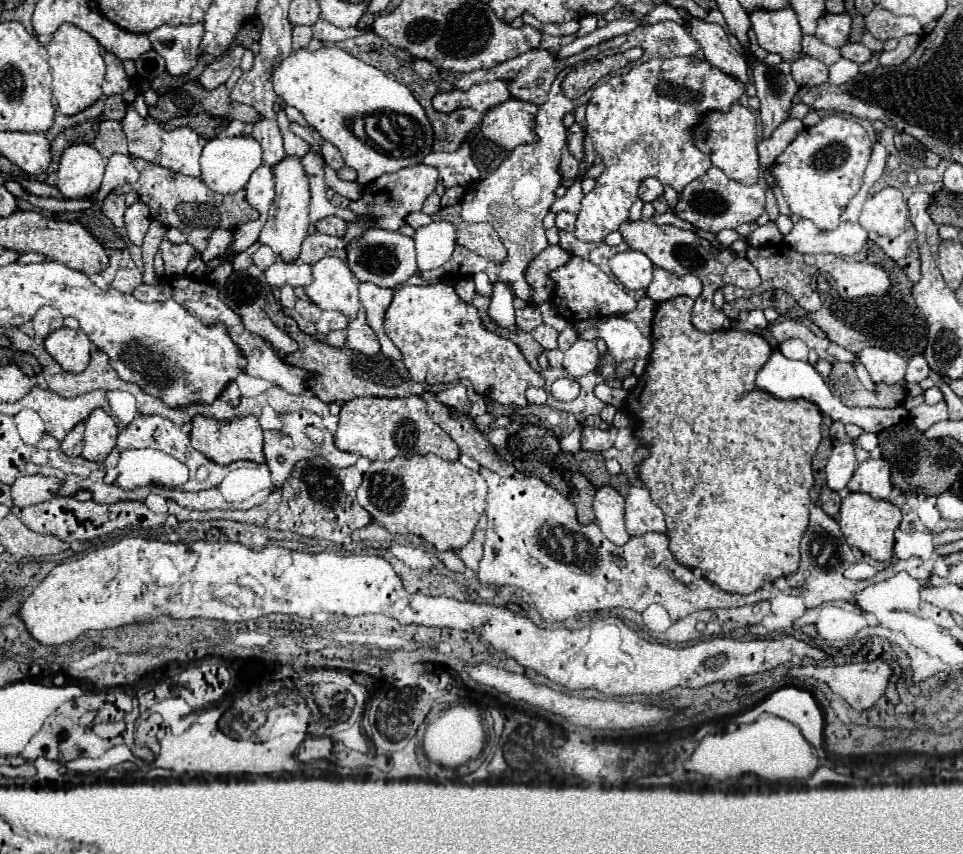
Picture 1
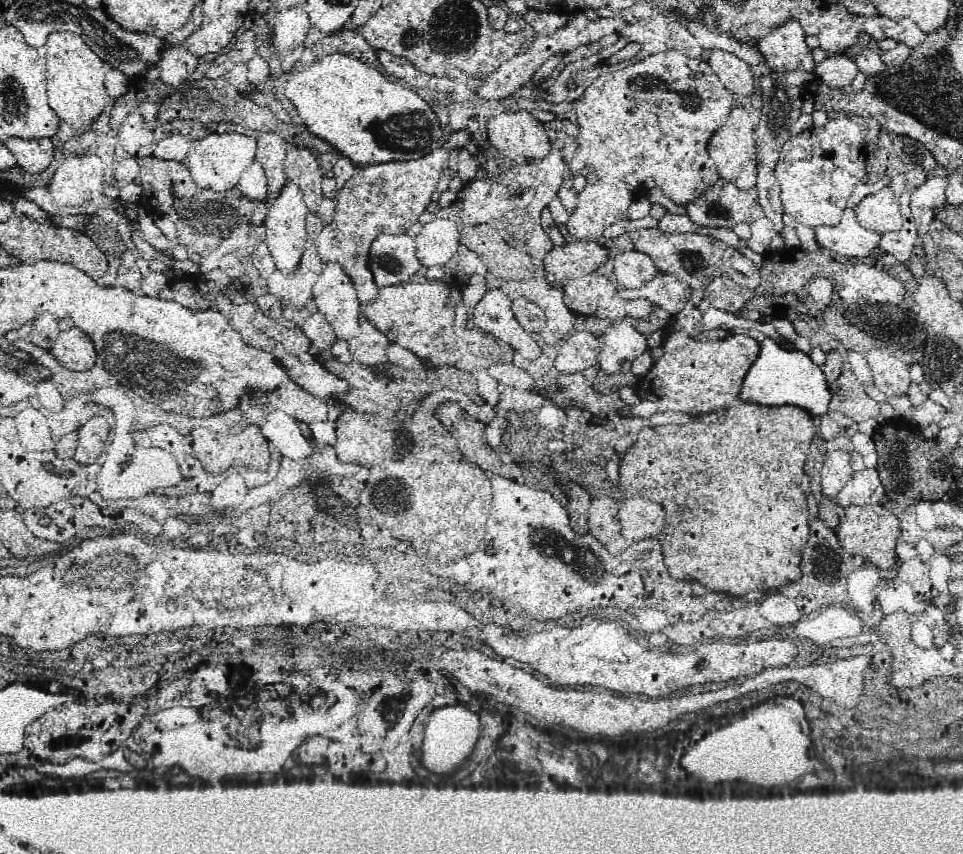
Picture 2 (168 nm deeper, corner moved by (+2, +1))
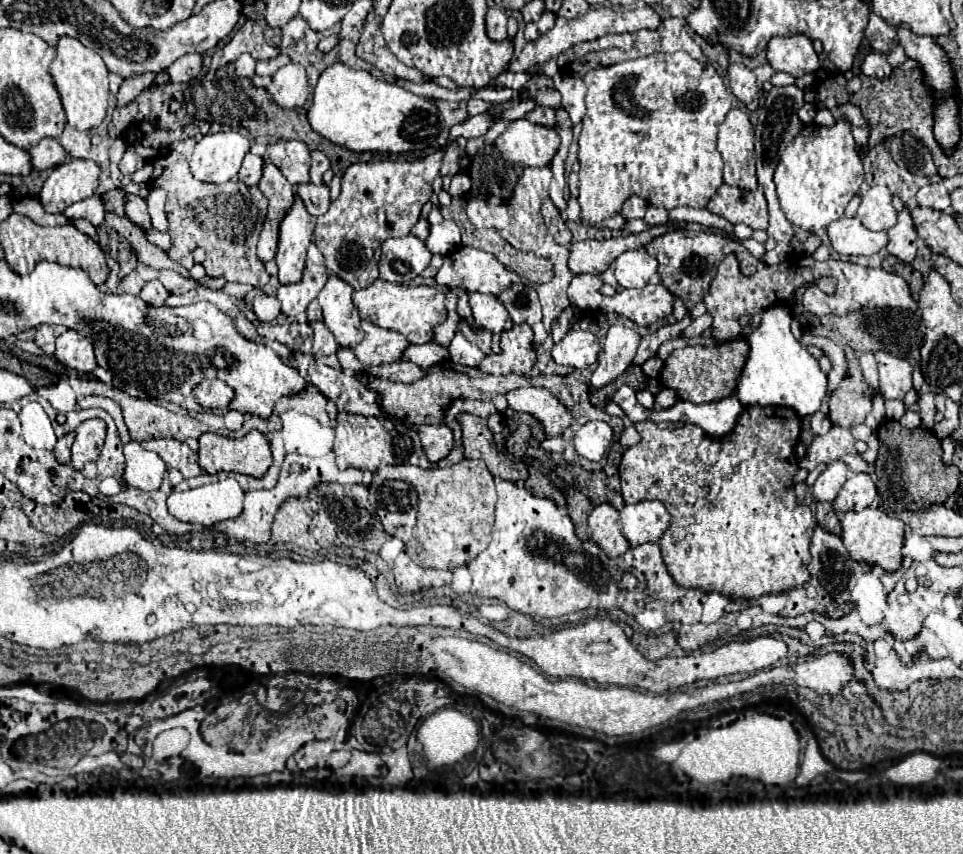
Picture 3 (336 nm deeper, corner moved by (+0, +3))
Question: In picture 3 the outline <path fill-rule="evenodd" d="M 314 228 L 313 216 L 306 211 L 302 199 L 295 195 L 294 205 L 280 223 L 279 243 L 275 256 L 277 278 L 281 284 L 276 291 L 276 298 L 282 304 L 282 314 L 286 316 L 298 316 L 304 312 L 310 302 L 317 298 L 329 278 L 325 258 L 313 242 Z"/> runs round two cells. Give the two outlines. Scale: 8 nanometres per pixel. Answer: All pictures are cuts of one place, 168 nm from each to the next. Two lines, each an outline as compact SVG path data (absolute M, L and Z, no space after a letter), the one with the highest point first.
M295 195L294 205L280 223L275 262L278 268L277 278L281 285L302 281L314 228L313 216L306 211L302 199Z
M312 241L307 251L302 281L296 284L280 285L276 291L276 298L282 304L282 314L292 317L304 312L310 302L317 298L328 278L329 271L325 258Z

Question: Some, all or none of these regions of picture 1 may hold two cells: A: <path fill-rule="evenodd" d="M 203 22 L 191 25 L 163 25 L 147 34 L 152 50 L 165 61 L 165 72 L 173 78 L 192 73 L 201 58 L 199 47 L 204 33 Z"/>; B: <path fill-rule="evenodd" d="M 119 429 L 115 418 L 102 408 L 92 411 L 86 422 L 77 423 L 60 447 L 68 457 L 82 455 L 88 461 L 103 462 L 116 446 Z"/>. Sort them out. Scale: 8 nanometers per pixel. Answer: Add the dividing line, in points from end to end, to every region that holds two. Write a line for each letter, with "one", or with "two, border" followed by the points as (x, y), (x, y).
A: one
B: two, border (84, 422), (82, 438), (81, 454)

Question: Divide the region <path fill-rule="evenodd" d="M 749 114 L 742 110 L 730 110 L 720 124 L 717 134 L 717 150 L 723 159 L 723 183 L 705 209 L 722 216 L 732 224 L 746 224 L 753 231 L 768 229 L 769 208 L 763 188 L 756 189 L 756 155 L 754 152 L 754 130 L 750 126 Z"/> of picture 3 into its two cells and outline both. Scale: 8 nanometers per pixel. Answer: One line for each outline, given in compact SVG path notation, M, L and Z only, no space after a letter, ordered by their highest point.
M742 110L728 112L718 130L717 150L723 159L723 184L757 190L754 130L748 117Z
M722 183L705 209L734 225L741 223L753 231L766 231L769 225L769 208L763 190L761 186L757 190L743 190Z

